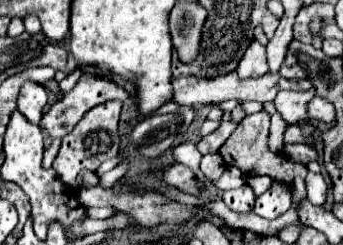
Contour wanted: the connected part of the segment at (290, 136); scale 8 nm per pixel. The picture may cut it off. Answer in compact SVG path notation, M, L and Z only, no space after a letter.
M286 125L286 131L284 131L284 145L288 143L314 143L314 139L304 139L300 129L296 125Z

